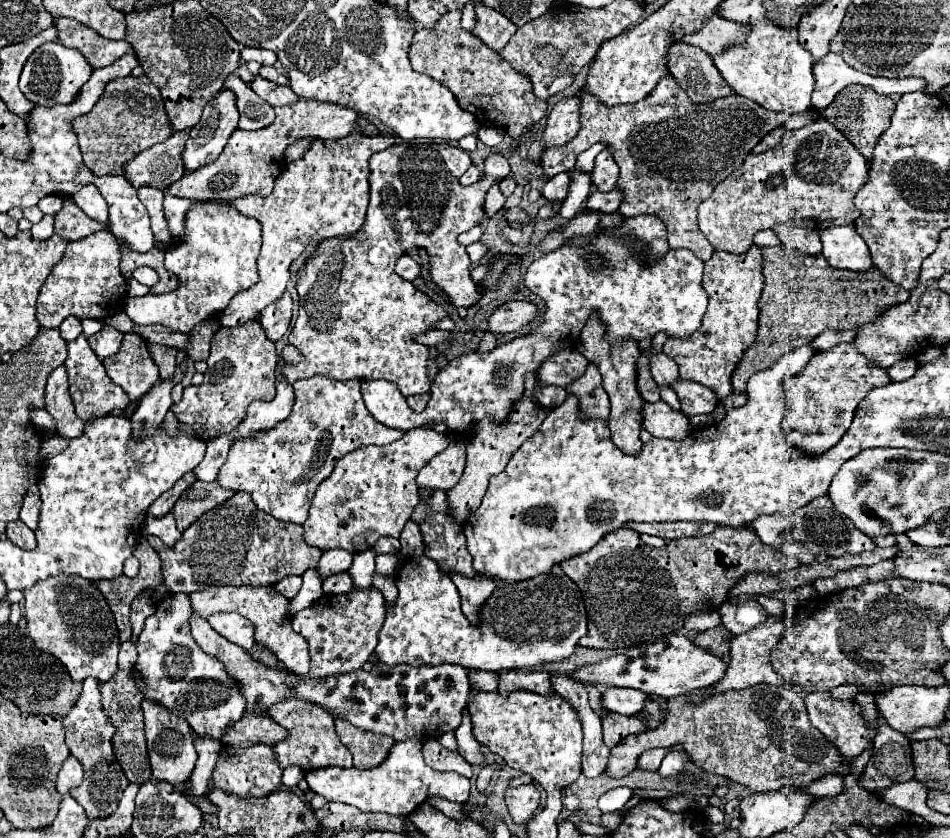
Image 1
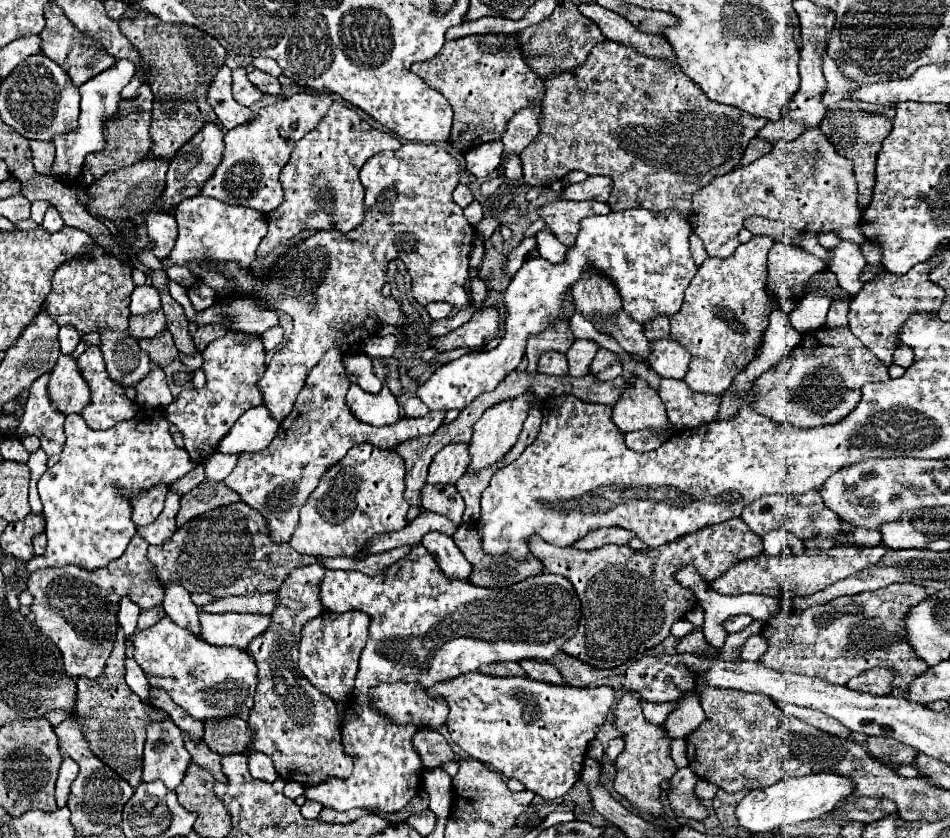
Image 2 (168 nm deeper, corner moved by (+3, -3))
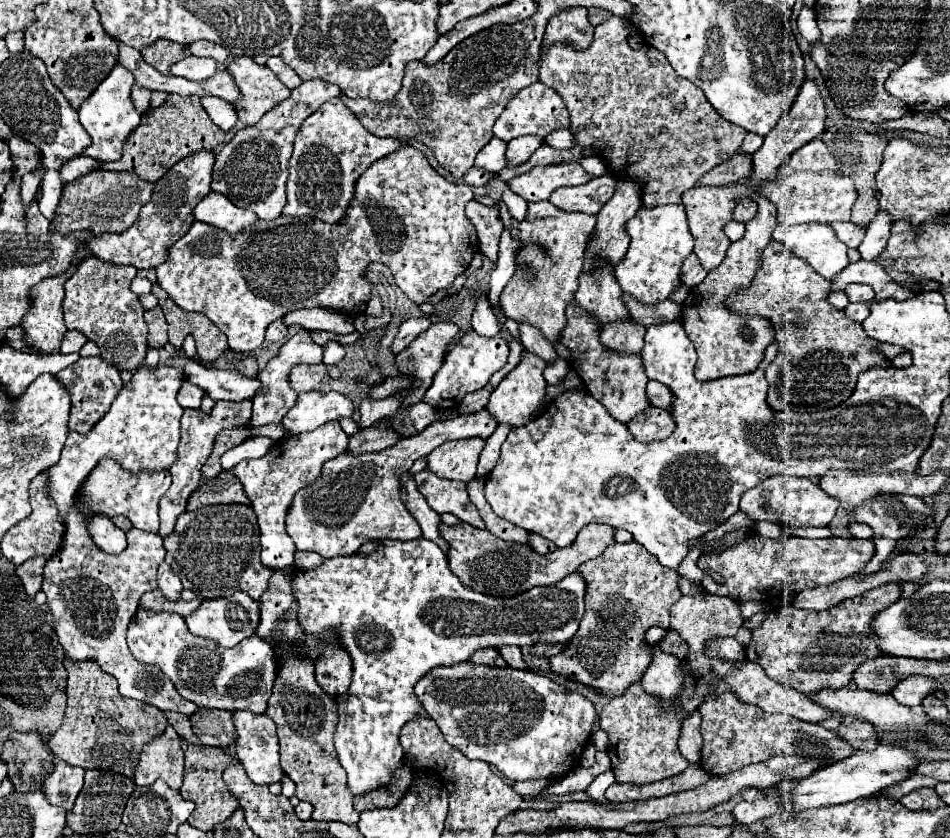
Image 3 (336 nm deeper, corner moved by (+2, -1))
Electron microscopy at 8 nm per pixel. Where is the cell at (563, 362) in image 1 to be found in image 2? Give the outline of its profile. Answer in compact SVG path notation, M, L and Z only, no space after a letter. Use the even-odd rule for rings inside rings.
M544 352L538 362L538 372L548 376L566 376L568 374L568 358L560 352Z

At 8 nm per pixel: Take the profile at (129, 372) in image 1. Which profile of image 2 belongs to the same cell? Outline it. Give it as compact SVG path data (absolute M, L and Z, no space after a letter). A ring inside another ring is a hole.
M100 246L92 248L88 256L76 256L56 268L52 276L52 290L46 296L44 310L58 324L70 324L78 332L102 330L102 354L106 360L106 370L112 380L122 386L136 386L142 378L150 374L150 358L146 352L140 352L138 340L130 338L126 332L130 318L130 294L134 282L130 276L132 270L124 268L116 256L104 252Z

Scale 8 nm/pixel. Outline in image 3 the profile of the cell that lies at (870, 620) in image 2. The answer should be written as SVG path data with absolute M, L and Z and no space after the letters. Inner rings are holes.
M891 582L855 598L843 600L839 606L823 612L799 610L793 604L785 604L769 612L761 626L753 630L751 642L745 648L745 658L757 662L771 680L803 694L813 694L823 688L843 688L851 682L859 664L881 656L869 622L879 610L887 608L899 598L899 584Z

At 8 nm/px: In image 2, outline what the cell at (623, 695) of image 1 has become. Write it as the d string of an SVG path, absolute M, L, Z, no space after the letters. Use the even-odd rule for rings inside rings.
M472 672L458 676L458 680L448 680L428 688L430 696L444 696L450 708L448 714L448 732L452 740L472 758L492 764L506 778L518 778L534 794L556 800L574 786L582 772L582 762L588 750L590 740L596 738L596 728L600 728L616 704L614 688L596 686L596 688L558 688L554 684L534 682L530 678L494 678L482 672Z

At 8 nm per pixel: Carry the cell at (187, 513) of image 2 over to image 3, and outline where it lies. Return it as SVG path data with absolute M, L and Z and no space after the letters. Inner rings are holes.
M221 472L219 476L203 482L189 498L187 510L195 510L209 504L249 504L239 478L233 472Z

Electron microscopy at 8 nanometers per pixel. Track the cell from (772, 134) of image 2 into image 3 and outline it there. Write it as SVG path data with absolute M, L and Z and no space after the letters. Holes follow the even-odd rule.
M747 134L747 138L743 138L743 144L739 146L739 154L745 154L745 156L753 156L759 148L761 148L761 144L763 144L763 136L759 136L759 134Z

